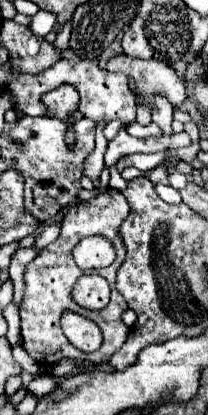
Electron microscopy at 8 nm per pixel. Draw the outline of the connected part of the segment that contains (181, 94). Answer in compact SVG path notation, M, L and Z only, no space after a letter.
M120 54L108 60L108 70L110 72L124 72L126 76L134 78L136 88L134 92L140 92L146 96L148 104L138 106L138 118L142 126L150 124L150 108L152 108L152 98L156 94L166 96L174 108L182 106L186 100L186 86L184 80L170 68L170 64L162 60L134 60L132 56Z

